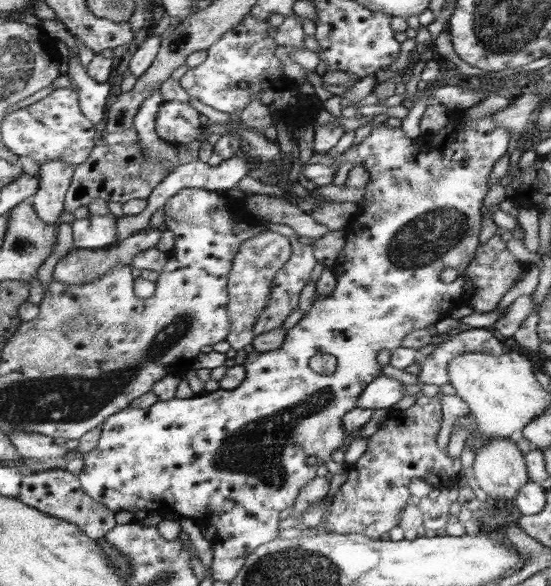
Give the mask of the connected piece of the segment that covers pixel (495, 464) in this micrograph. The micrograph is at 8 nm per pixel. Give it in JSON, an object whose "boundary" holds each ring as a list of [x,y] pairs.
{"boundary":[[[492,439],[476,453],[472,469],[490,502],[514,500],[520,486],[530,480],[525,457],[510,439]]]}

